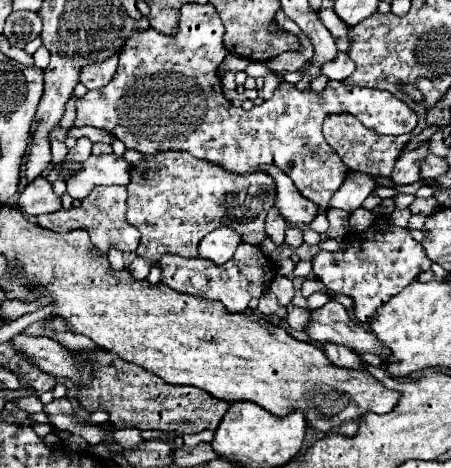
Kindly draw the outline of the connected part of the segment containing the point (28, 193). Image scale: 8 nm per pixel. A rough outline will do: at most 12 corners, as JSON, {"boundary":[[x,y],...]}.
{"boundary":[[39,176],[21,192],[29,216],[61,210],[51,184]]}

